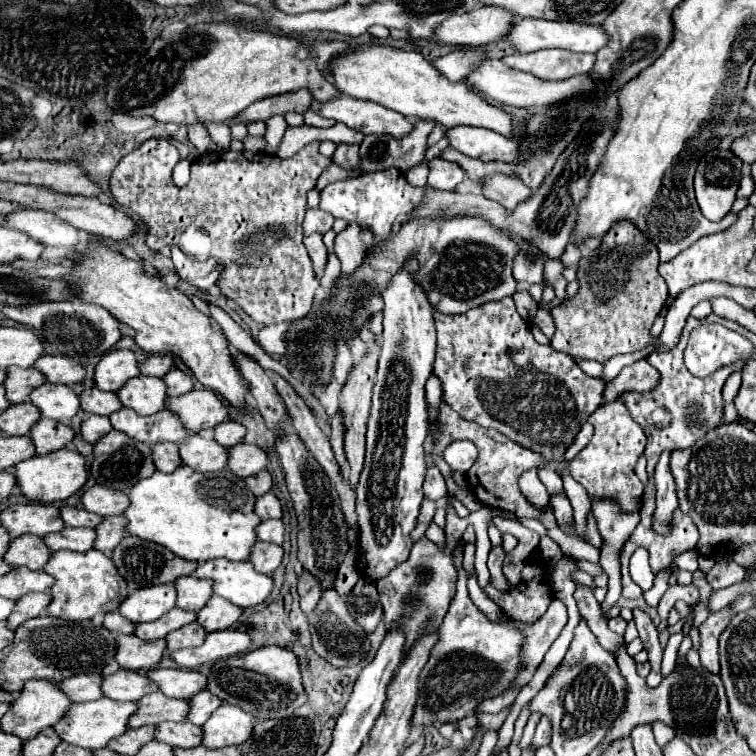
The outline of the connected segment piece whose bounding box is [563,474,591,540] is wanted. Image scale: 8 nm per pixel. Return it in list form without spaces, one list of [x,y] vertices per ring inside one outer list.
[[[563,476],[565,484],[565,494],[573,506],[573,516],[575,516],[575,532],[579,538],[585,540],[587,534],[587,516],[591,512],[591,500],[587,498],[587,492],[583,490],[581,484],[577,484],[571,476]]]

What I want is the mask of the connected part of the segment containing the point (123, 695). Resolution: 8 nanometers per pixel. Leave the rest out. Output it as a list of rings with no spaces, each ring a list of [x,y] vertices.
[[[119,670],[113,676],[103,678],[103,696],[111,700],[133,700],[137,702],[149,692],[155,692],[157,686],[145,678],[143,672],[133,670]]]

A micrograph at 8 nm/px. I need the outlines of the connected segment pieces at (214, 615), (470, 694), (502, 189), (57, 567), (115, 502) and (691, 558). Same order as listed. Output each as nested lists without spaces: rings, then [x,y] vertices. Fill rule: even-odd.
[[[213,596],[207,602],[207,606],[203,606],[203,610],[197,612],[197,622],[207,632],[217,632],[217,630],[231,628],[237,622],[239,616],[241,616],[241,608],[239,606],[233,606],[225,598]]]
[[[463,546],[455,550],[455,566],[459,570],[457,594],[451,600],[449,612],[439,628],[439,642],[431,648],[429,660],[419,676],[419,698],[415,714],[411,716],[413,726],[427,726],[433,722],[457,722],[471,714],[475,706],[485,700],[503,694],[515,680],[519,664],[519,648],[523,636],[505,624],[489,622],[467,596],[467,576],[461,566]]]
[[[493,174],[491,178],[485,178],[483,194],[499,202],[507,210],[507,214],[511,214],[511,210],[515,210],[515,206],[525,198],[531,198],[533,192],[515,176]]]
[[[99,550],[87,552],[53,552],[47,566],[43,568],[47,574],[55,578],[51,586],[51,604],[47,606],[47,614],[63,620],[91,620],[97,612],[113,612],[127,596],[127,582],[119,576],[113,560]]]
[[[95,484],[83,492],[81,504],[87,512],[99,516],[117,516],[123,514],[123,510],[129,506],[129,498],[123,492]]]
[[[683,552],[681,556],[677,556],[677,566],[681,570],[687,570],[687,572],[695,572],[699,566],[697,566],[697,554],[695,552]]]

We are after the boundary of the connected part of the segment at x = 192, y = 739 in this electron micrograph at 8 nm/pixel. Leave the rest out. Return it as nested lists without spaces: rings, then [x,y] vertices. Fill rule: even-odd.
[[[161,722],[155,726],[155,740],[177,748],[195,748],[201,744],[201,728],[191,722]]]

